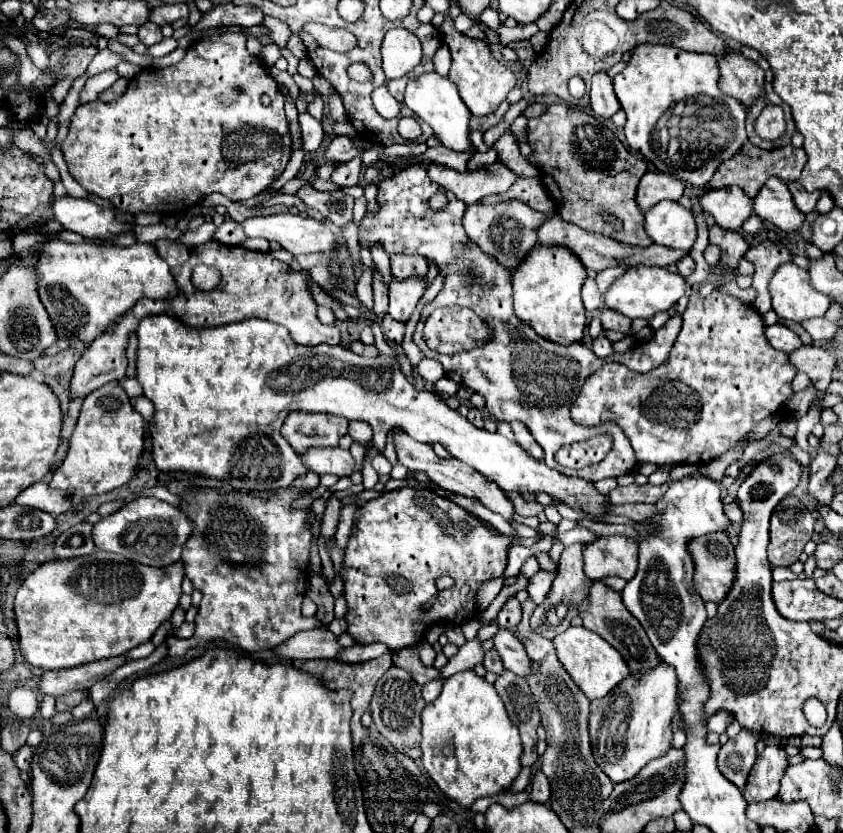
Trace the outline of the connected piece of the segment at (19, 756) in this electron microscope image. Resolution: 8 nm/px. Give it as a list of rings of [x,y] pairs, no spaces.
[[[24,744],[22,748],[18,748],[18,752],[14,752],[14,762],[16,762],[16,766],[18,766],[20,772],[28,772],[30,770],[32,752],[34,752],[34,748],[28,746],[28,744]]]

